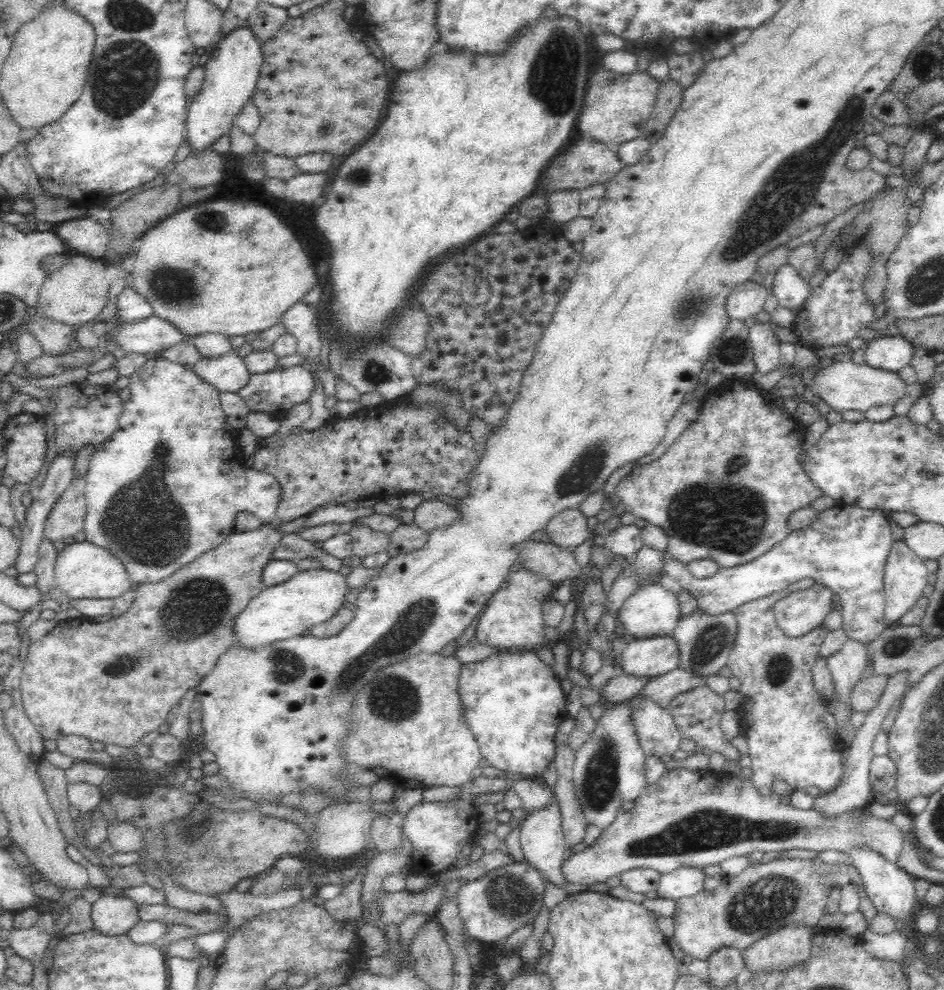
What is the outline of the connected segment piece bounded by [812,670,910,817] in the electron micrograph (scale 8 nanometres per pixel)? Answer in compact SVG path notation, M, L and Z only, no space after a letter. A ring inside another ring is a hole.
M904 670L904 672L899 672L889 677L887 687L884 690L883 696L880 698L880 702L866 713L864 724L855 731L855 737L848 745L850 755L848 756L848 760L846 760L840 782L838 782L836 788L832 788L830 792L826 792L826 794L814 798L814 804L812 804L814 811L822 813L824 817L833 817L869 804L874 794L874 790L869 781L869 767L875 756L872 752L872 742L874 742L874 738L876 738L878 732L881 731L882 722L886 720L886 716L888 716L888 712L892 710L892 706L894 706L896 700L907 692L909 676L908 670Z

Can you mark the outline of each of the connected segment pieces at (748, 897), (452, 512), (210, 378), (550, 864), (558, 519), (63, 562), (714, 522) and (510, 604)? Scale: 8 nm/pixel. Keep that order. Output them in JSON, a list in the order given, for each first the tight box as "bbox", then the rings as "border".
[{"bbox":[673,858,835,960],"border":[[[780,858],[766,863],[748,865],[741,873],[735,876],[724,876],[720,884],[711,891],[704,889],[695,896],[685,897],[676,901],[674,912],[673,936],[680,948],[688,956],[694,959],[707,960],[710,954],[716,950],[731,946],[738,950],[744,950],[752,946],[754,942],[780,930],[792,922],[818,928],[818,922],[822,918],[824,908],[827,907],[828,898],[835,886],[829,875],[830,864],[824,863],[819,858],[812,860]]]},{"bbox":[414,500,459,532],"border":[[[435,500],[422,501],[414,509],[414,522],[426,532],[435,528],[447,527],[454,521],[458,521],[459,512],[450,504]]]},{"bbox":[191,350,251,393],"border":[[[234,350],[216,358],[202,357],[191,366],[191,369],[219,392],[237,393],[248,384],[251,375],[242,357]]]},{"bbox":[519,789,567,886],"border":[[[553,789],[550,804],[546,808],[528,815],[520,822],[520,825],[519,841],[525,860],[540,870],[550,882],[553,882],[556,886],[562,886],[565,878],[561,871],[561,864],[564,862],[567,846],[561,827],[560,805],[555,798]]]},{"bbox":[546,508,592,549],"border":[[[566,508],[548,520],[546,532],[550,542],[573,549],[587,538],[592,538],[592,528],[586,523],[587,517],[578,508]]]},{"bbox":[54,540,135,598],"border":[[[87,540],[75,541],[58,552],[54,572],[55,588],[69,598],[116,598],[135,587],[120,559]]]},{"bbox":[614,379,823,568],"border":[[[730,379],[708,392],[701,399],[698,418],[688,425],[679,437],[667,448],[666,452],[658,459],[634,466],[628,475],[624,476],[615,488],[614,493],[625,504],[625,510],[632,512],[636,518],[644,518],[646,522],[659,526],[668,535],[667,552],[674,558],[689,563],[701,558],[709,558],[718,563],[719,568],[730,568],[739,564],[753,561],[764,554],[771,546],[778,544],[790,534],[791,527],[787,520],[795,510],[808,507],[809,504],[823,494],[821,490],[810,480],[798,461],[800,444],[802,444],[802,432],[798,430],[795,420],[787,419],[787,416],[777,409],[768,407],[765,401],[766,393],[756,388],[756,382],[744,379]]]},{"bbox":[475,567,556,653],"border":[[[524,567],[509,574],[507,588],[498,589],[487,602],[485,609],[481,612],[478,626],[476,626],[475,637],[478,642],[489,646],[496,651],[514,653],[519,651],[535,651],[538,647],[552,646],[544,633],[544,615],[542,604],[546,596],[552,593],[556,583],[550,579],[538,575]]]}]

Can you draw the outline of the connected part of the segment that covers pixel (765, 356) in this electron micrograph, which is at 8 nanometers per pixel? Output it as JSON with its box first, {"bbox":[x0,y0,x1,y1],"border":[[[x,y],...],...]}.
{"bbox":[749,321,780,374],"border":[[[770,321],[757,322],[749,328],[749,339],[753,348],[753,359],[758,374],[768,374],[780,368],[780,339],[772,331]]]}

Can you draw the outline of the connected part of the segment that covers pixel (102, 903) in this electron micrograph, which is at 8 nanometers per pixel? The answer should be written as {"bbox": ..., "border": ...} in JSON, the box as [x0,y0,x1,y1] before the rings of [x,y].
{"bbox":[90,891,140,934],"border":[[[106,891],[92,904],[90,918],[94,928],[102,934],[127,934],[139,921],[140,905],[124,896],[112,895]]]}

